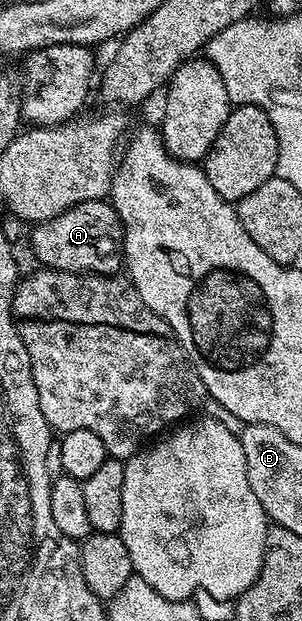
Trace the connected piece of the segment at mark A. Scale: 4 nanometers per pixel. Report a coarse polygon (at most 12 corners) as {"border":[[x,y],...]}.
{"border":[[108,199],[31,228],[37,264],[112,277],[124,226]]}

